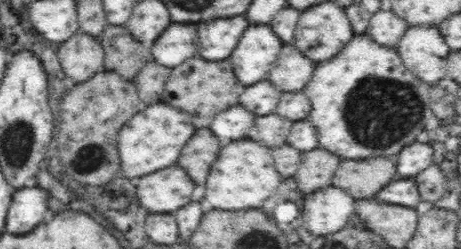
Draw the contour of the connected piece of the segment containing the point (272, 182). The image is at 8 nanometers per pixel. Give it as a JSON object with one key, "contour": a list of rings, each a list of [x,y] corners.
{"contour":[[[241,139],[241,141],[233,141],[229,145],[225,145],[219,153],[219,157],[215,159],[209,177],[207,177],[207,185],[205,185],[205,199],[209,201],[209,205],[215,209],[259,209],[263,205],[265,199],[269,199],[277,187],[281,185],[281,175],[275,169],[273,157],[271,157],[271,149],[265,145],[259,145],[251,139]]]}

